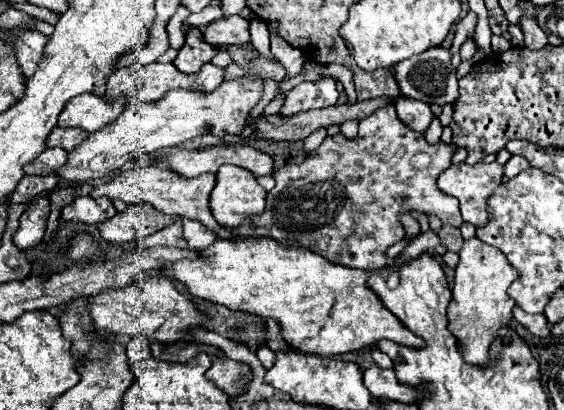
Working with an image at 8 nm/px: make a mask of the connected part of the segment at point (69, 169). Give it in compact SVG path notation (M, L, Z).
M244 75L240 79L222 81L222 85L212 93L188 93L184 89L176 89L154 103L128 103L118 119L88 135L74 151L70 151L66 163L56 171L56 175L64 181L100 179L120 169L130 159L180 145L204 133L218 137L238 135L260 97L262 81L256 75Z

